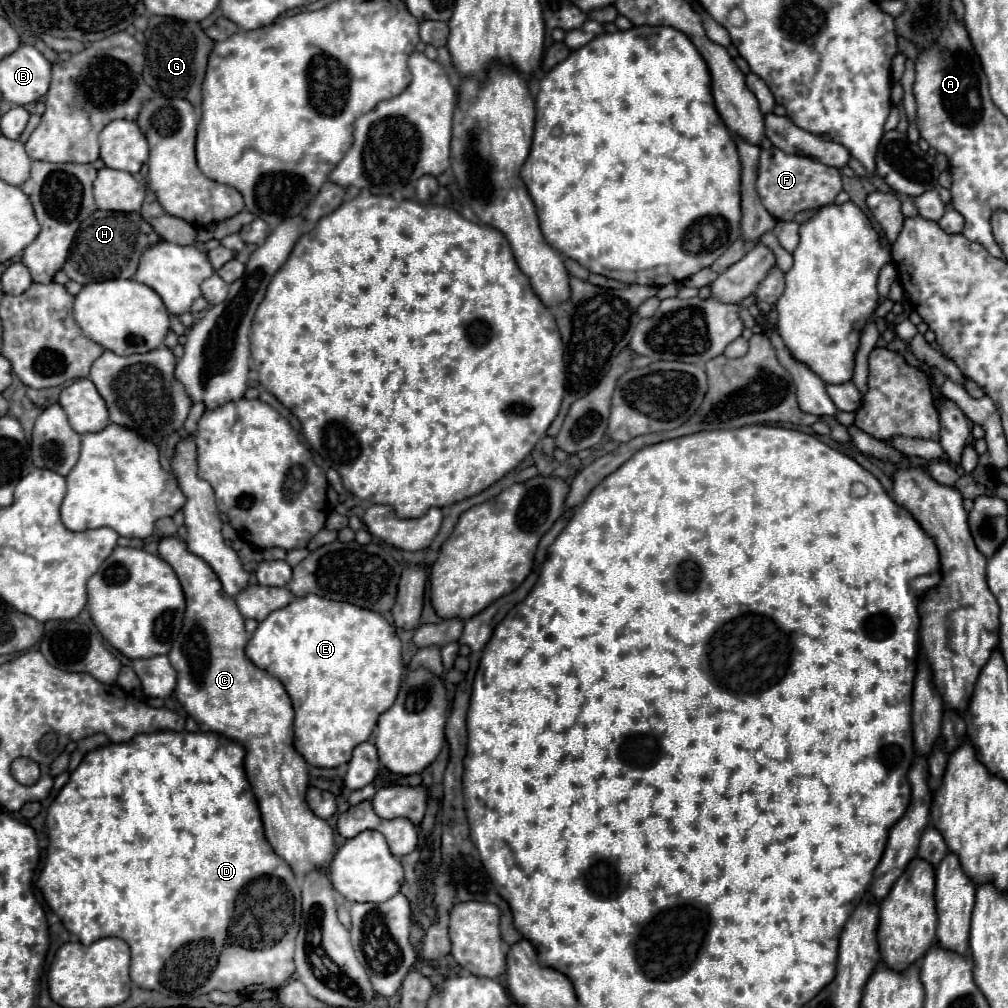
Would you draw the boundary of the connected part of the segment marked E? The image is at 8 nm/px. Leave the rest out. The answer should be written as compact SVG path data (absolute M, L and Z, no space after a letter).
M306 594L302 598L296 598L292 600L286 608L280 608L280 610L274 610L266 620L262 620L256 628L256 632L252 634L252 638L248 640L246 644L246 656L260 668L264 668L266 672L270 672L272 676L276 676L286 692L290 694L292 702L294 702L294 712L296 712L296 720L294 720L294 734L296 734L296 748L298 752L304 756L304 760L312 766L320 766L320 768L338 768L346 762L350 762L352 758L352 750L360 744L360 742L366 742L378 722L378 716L390 708L390 704L394 704L396 700L396 694L398 694L398 688L400 688L400 682L402 682L402 642L396 634L396 628L392 624L388 624L388 620L384 620L382 614L374 612L374 610L366 610L366 608L358 608L354 604L348 604L348 602L334 602L334 600L326 600L326 598L320 598L316 594Z

